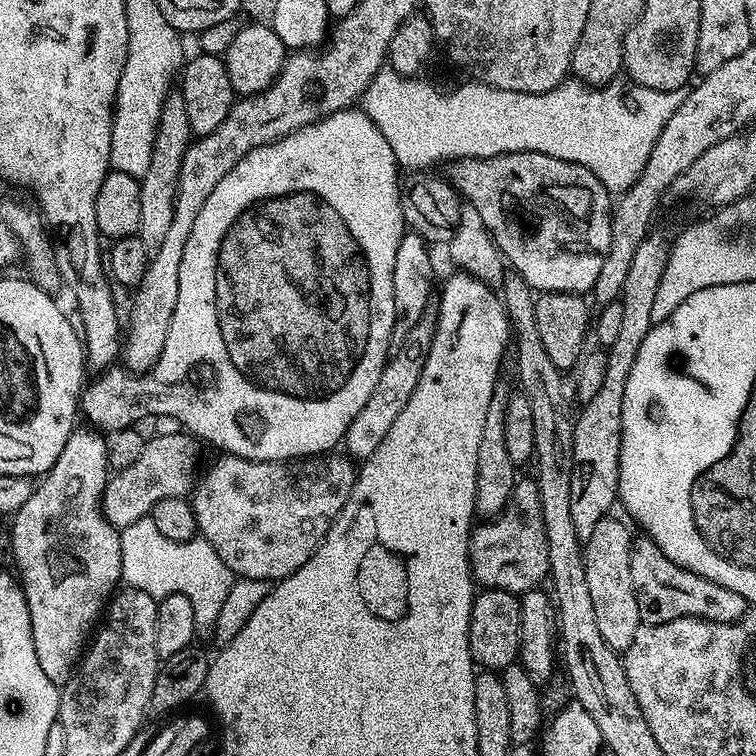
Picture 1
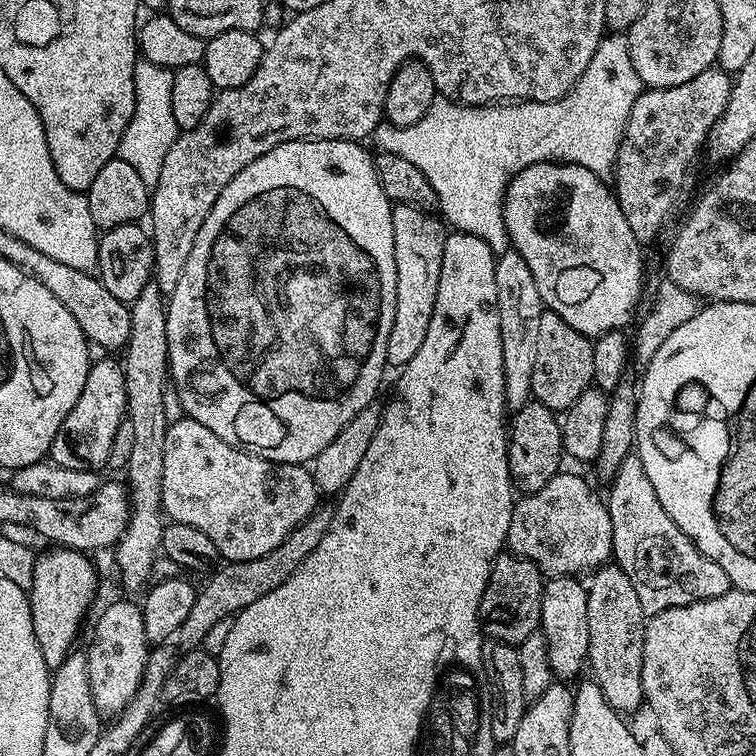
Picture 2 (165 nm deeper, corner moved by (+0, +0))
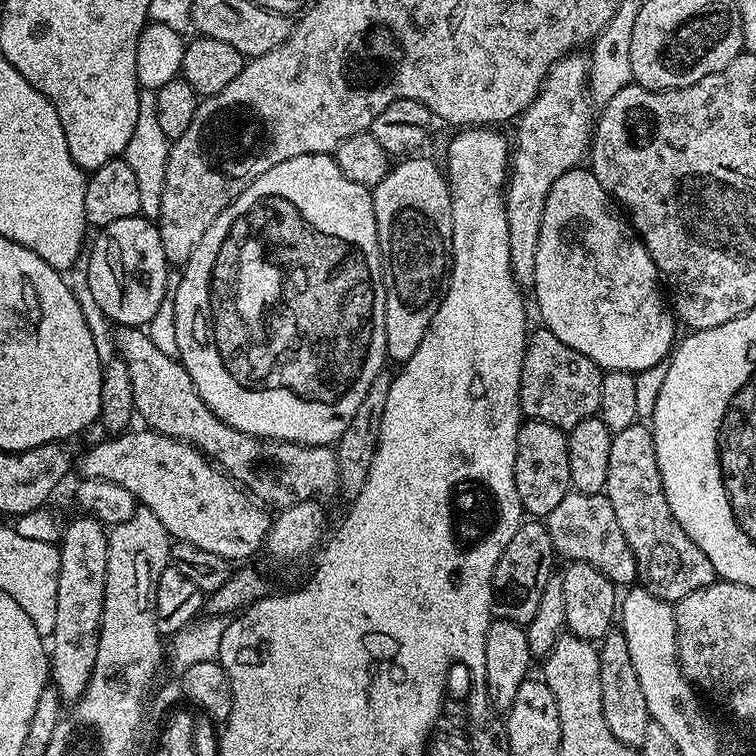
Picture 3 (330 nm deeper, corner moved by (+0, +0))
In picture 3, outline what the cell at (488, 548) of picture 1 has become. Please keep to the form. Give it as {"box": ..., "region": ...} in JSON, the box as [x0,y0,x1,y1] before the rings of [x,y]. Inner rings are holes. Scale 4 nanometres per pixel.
{"box":[546,491,637,586],"region":[[[570,491],[554,510],[550,510],[546,523],[552,547],[559,555],[561,552],[565,556],[565,561],[586,562],[594,566],[594,570],[606,574],[606,578],[617,586],[637,583],[634,550],[630,550],[630,542],[626,542],[626,534],[622,534],[622,526],[618,526],[614,506],[610,506],[607,495]]]}

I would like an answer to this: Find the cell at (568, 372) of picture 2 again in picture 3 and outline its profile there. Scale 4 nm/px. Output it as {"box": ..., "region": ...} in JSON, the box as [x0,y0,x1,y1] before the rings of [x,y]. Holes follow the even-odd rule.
{"box":[520,326,604,430],"region":[[[540,326],[537,329],[529,335],[528,345],[524,348],[520,410],[527,419],[541,420],[567,430],[599,413],[604,372],[593,360],[586,358],[586,354],[578,354],[578,350],[554,338],[548,328]]]}

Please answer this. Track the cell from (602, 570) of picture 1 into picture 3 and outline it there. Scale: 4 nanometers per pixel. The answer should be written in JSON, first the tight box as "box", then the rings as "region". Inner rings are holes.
{"box":[599,630,650,748],"region":[[[613,630],[599,641],[600,681],[602,682],[602,714],[606,718],[606,726],[610,726],[610,734],[631,748],[642,746],[646,742],[646,726],[650,722],[646,710],[646,697],[642,695],[642,686],[638,682],[638,673],[634,670],[634,662],[630,660],[630,646],[626,646],[623,631]]]}

